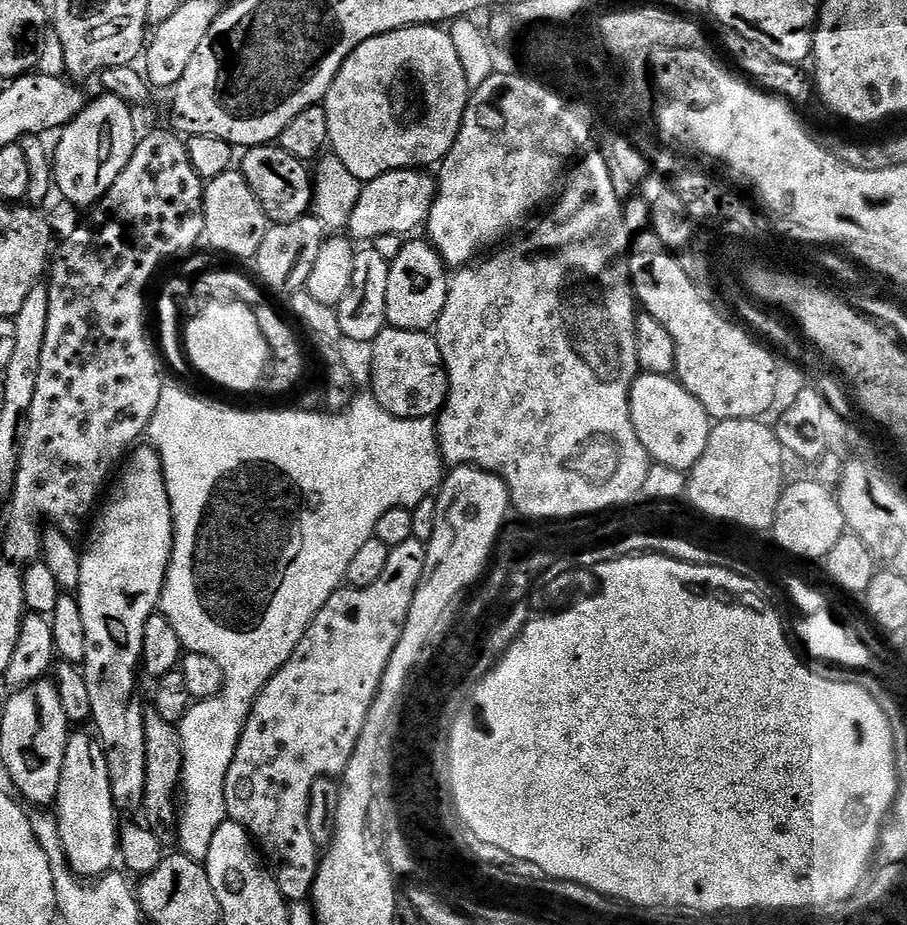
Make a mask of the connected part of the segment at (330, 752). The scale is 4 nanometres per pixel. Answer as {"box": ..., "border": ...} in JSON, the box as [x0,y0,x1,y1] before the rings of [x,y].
{"box":[224,538,426,902],"border":[[[411,538],[393,547],[388,555],[388,562],[384,569],[380,571],[380,576],[376,581],[368,584],[365,588],[357,588],[355,586],[341,587],[328,599],[326,606],[322,606],[322,610],[312,620],[312,625],[306,630],[302,642],[298,642],[294,654],[268,679],[266,686],[257,694],[256,700],[252,703],[252,712],[244,723],[240,741],[237,743],[237,750],[233,755],[233,761],[230,762],[225,778],[224,796],[227,819],[242,825],[258,845],[272,877],[274,877],[276,884],[280,888],[280,893],[284,895],[288,902],[307,901],[313,895],[313,884],[317,879],[318,845],[314,842],[312,831],[308,825],[308,798],[312,795],[312,788],[318,780],[339,777],[347,763],[350,762],[351,755],[354,754],[355,744],[358,742],[359,735],[362,734],[367,712],[381,691],[384,683],[384,671],[390,662],[391,655],[394,654],[395,647],[398,646],[400,635],[403,634],[404,623],[407,620],[407,615],[410,614],[410,606],[414,602],[415,592],[425,576],[426,544],[423,539]]]}

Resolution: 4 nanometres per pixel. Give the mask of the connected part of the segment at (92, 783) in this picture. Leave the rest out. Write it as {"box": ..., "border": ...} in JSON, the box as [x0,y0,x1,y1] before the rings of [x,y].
{"box":[54,731,118,878],"border":[[[73,731],[68,737],[54,801],[54,815],[68,867],[77,877],[100,878],[104,873],[113,871],[115,864],[112,863],[118,860],[118,808],[112,799],[103,747],[99,739],[89,736]]]}

